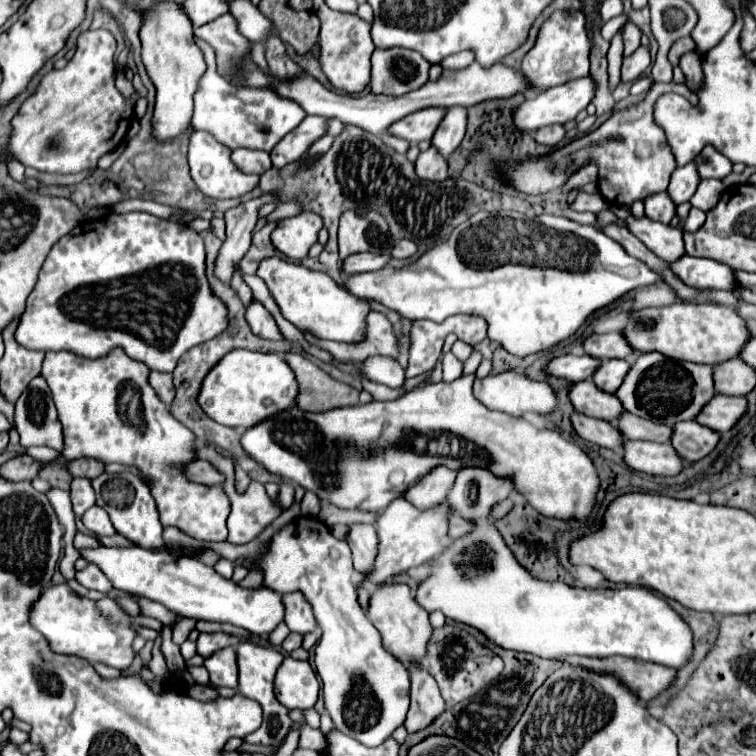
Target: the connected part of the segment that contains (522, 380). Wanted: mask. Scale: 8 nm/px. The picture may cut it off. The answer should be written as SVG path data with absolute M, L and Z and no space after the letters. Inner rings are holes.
M505 370L505 372L499 372L499 374L489 374L485 378L477 378L475 384L473 384L473 394L489 410L505 412L505 414L515 416L515 418L521 418L527 412L547 416L557 408L557 392L551 388L549 382L533 380L527 374L519 374L515 370Z

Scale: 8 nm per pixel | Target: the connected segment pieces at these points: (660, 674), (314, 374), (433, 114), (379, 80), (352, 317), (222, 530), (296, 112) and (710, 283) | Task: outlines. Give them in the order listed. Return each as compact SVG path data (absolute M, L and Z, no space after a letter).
M569 656L565 662L573 666L585 666L597 672L611 672L643 700L651 702L661 692L665 692L677 678L677 670L651 664L635 658L623 658L623 656L609 656L609 658L583 658L583 656Z
M287 354L287 364L293 368L299 382L297 406L305 412L327 412L341 406L359 404L359 390L333 380L319 366L303 356Z
M425 108L425 110L419 110L419 112L405 116L403 120L397 120L395 124L391 124L387 128L387 132L391 136L403 138L411 144L417 144L421 140L431 140L443 114L445 114L443 108Z
M377 48L371 56L371 92L401 96L427 82L427 60L415 50Z
M277 256L261 260L257 268L257 276L267 284L281 314L297 328L309 330L317 338L327 338L327 340L339 340L339 342L363 340L365 316L371 310L369 304L339 288L331 276L309 270L303 264L281 260Z
M113 348L107 356L99 360L87 360L73 352L47 352L43 360L41 376L47 380L53 392L53 402L59 412L59 422L63 424L65 446L61 454L67 460L89 456L105 464L119 462L119 464L137 466L143 472L143 476L151 476L149 488L157 502L163 526L177 526L197 540L223 542L227 540L227 516L231 514L229 498L225 496L223 488L201 486L189 482L181 474L181 466L195 460L195 436L169 414L169 408L159 400L159 396L149 384L149 372L151 370L139 364L139 360L131 360L123 352L123 348Z
M209 66L195 92L191 124L197 130L211 132L221 144L233 150L247 146L269 152L285 134L297 128L305 116L295 100L283 100L283 96L275 96L275 92L267 92L267 88L235 88L215 72L215 66Z
M683 256L671 264L673 272L689 286L697 288L719 288L719 290L737 290L739 282L735 280L735 270L727 264L719 264L707 258Z

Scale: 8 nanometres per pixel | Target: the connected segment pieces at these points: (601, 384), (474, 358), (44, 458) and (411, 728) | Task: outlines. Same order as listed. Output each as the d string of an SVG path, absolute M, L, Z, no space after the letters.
M603 360L599 370L595 372L593 380L597 384L597 388L605 390L605 392L615 392L615 388L619 388L629 372L629 362L625 360Z
M473 350L471 356L464 362L463 375L474 374L482 360L481 353Z
M33 446L25 452L41 464L46 464L58 456L58 452L45 446Z
M421 662L409 664L411 674L411 706L407 712L405 728L407 732L417 732L429 726L443 710L445 702L439 694L435 678L427 672Z

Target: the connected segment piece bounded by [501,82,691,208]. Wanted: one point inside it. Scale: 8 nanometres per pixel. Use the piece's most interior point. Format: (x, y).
(635, 161)

